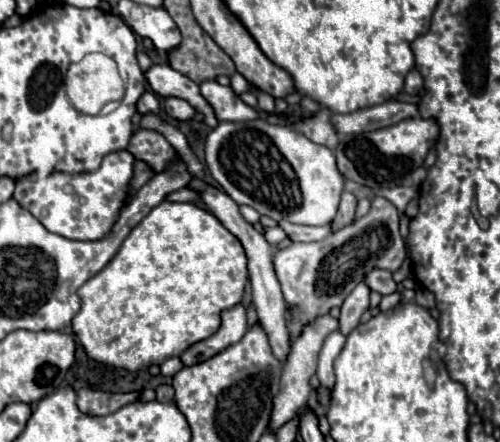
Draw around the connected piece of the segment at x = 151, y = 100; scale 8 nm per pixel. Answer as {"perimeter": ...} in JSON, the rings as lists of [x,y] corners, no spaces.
{"perimeter":[[[147,90],[137,102],[137,111],[142,115],[147,113],[158,114],[160,110],[160,103],[158,97]]]}

